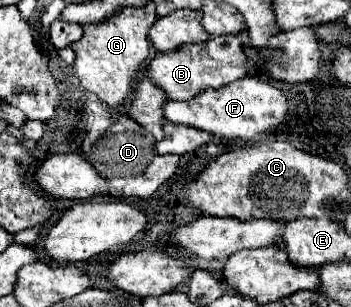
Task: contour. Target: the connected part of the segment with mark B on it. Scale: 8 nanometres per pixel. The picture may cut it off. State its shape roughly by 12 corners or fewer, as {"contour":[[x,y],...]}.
{"contour":[[236,34],[156,54],[148,78],[190,100],[248,74]]}

